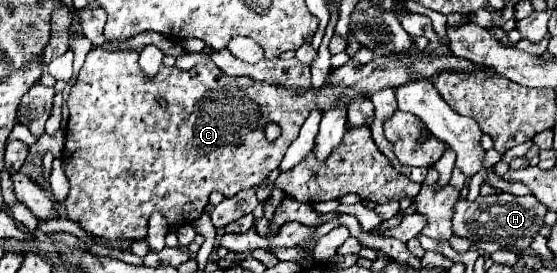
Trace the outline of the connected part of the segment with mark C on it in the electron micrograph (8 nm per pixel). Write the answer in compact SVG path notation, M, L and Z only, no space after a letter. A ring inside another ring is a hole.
M92 48L80 68L78 82L68 96L70 120L62 152L64 172L70 182L70 192L64 200L66 214L88 234L104 240L146 238L148 218L152 212L162 212L168 224L192 224L204 212L210 192L218 190L230 198L244 188L258 186L274 168L278 168L314 106L326 110L326 106L342 102L350 104L354 94L374 94L384 88L394 88L398 82L406 82L406 74L410 74L410 70L414 70L414 74L422 74L422 78L430 78L430 74L438 74L442 70L480 68L482 66L474 66L474 62L454 56L430 60L422 58L422 54L414 54L410 62L398 62L398 58L376 58L364 66L348 62L346 66L332 70L332 86L324 86L318 94L314 90L308 90L306 94L290 94L288 90L278 90L278 86L254 82L252 78L226 76L214 66L214 62L198 64L190 72L162 66L160 74L148 80L140 72L138 52ZM158 98L166 98L166 106L160 106ZM266 122L276 122L280 126L282 134L276 142L266 142L262 134L262 126L266 126Z

